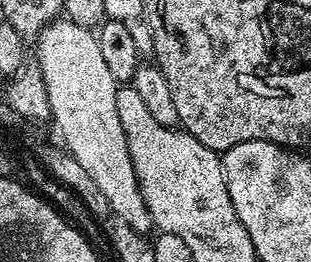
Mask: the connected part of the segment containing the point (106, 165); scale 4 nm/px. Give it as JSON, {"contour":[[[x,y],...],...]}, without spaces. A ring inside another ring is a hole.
{"contour":[[[59,17],[46,24],[46,28],[37,35],[36,43],[38,43],[36,70],[42,74],[42,80],[48,89],[50,119],[58,126],[58,131],[66,142],[63,143],[65,150],[69,151],[70,156],[76,161],[80,161],[82,168],[88,172],[88,177],[92,177],[94,184],[100,188],[101,193],[104,193],[115,220],[127,223],[137,232],[149,232],[148,229],[154,227],[153,219],[141,195],[132,157],[129,156],[129,149],[126,147],[125,131],[117,115],[116,97],[120,84],[112,77],[112,72],[102,58],[97,34],[91,28],[81,27],[68,18]]]}

